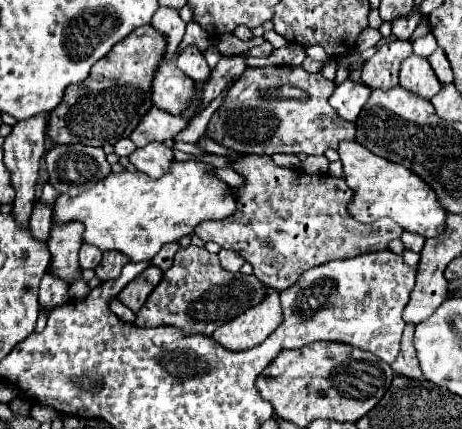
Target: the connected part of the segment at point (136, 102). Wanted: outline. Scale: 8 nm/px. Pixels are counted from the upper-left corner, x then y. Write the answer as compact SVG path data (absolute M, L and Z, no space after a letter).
M152 25L138 27L138 31L133 31L122 39L122 43L114 47L114 51L110 51L106 57L96 62L94 71L90 71L90 79L86 79L86 83L70 87L62 103L50 113L50 121L48 121L50 139L54 143L82 143L82 145L102 147L106 143L114 145L120 139L130 137L130 133L138 127L142 117L154 107L150 99L152 79L164 59L164 53L166 53L166 37L160 31L156 31Z

